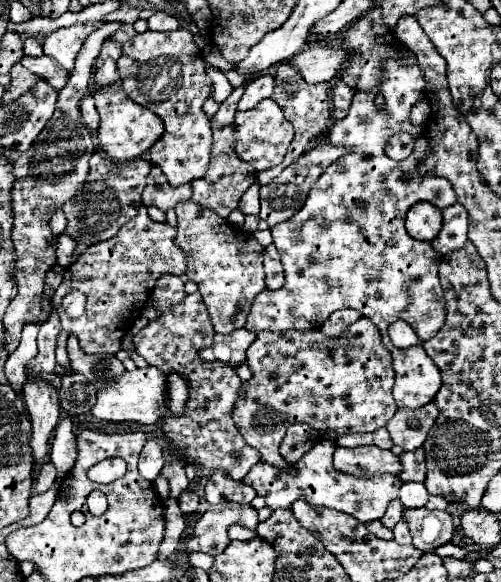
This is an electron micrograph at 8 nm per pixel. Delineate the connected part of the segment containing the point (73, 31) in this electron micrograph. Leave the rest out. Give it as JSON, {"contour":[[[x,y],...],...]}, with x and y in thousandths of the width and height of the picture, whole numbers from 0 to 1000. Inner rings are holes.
{"contour":[[[176,36],[176,40],[148,40],[144,46],[124,46],[88,67],[88,91],[96,98],[112,98],[128,115],[144,119],[148,108],[144,98],[156,95],[160,81],[168,77],[168,67],[200,43],[204,43],[200,36]]]}

